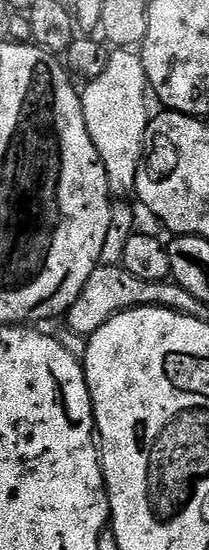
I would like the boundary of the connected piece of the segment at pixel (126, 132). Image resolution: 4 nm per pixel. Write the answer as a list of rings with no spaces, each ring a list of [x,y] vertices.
[[[113,48],[108,55],[106,71],[98,79],[83,86],[80,102],[86,115],[86,131],[98,147],[102,167],[106,167],[106,183],[113,198],[128,199],[136,192],[136,176],[140,156],[144,154],[144,136],[148,130],[150,90],[139,52]]]

